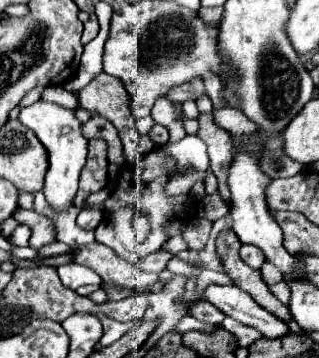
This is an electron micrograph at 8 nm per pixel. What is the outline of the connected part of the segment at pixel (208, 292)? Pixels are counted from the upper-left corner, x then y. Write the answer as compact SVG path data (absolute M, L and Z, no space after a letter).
M209 285L205 289L205 299L239 323L255 327L267 339L279 339L289 331L287 323L259 307L251 295L237 289L235 285Z

